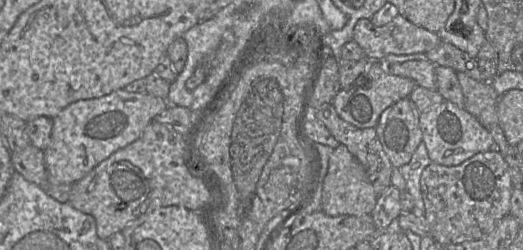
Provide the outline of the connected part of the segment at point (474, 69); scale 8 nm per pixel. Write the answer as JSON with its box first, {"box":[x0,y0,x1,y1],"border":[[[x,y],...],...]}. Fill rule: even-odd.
{"box":[426,41,485,81],"border":[[[441,41],[441,43],[426,53],[427,60],[436,66],[445,66],[455,72],[463,72],[477,81],[485,81],[479,70],[478,59],[470,57],[454,45]]]}

